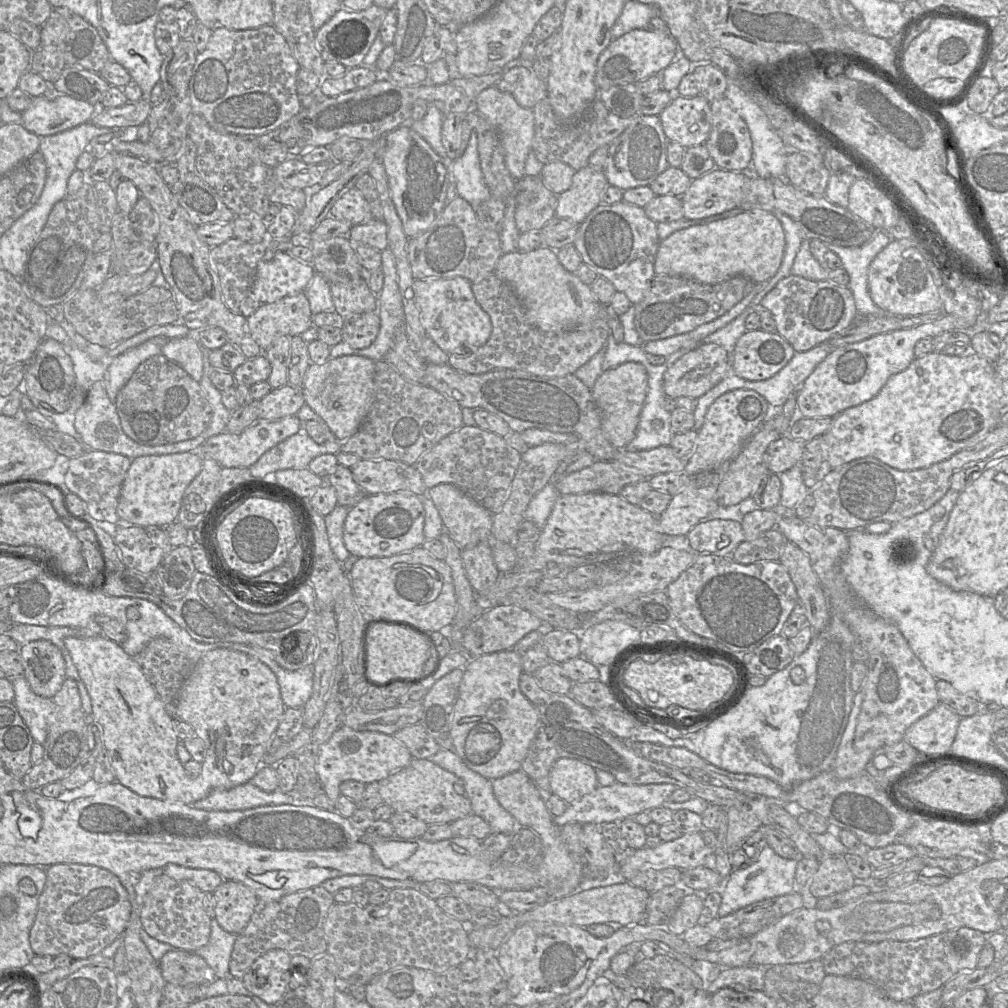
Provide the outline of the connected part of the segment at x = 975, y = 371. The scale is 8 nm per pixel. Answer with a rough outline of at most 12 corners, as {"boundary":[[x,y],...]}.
{"boundary":[[916,357],[821,435],[829,467],[930,467],[999,426],[993,362]]}

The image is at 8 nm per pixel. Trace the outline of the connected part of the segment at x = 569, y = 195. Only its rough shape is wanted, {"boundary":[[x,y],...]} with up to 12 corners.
{"boundary":[[602,170],[575,171],[556,218],[581,223],[609,186]]}

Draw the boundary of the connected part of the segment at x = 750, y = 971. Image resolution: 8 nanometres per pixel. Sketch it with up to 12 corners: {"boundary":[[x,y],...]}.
{"boundary":[[723,968],[706,987],[713,996],[720,989],[741,984],[763,991],[765,968]]}

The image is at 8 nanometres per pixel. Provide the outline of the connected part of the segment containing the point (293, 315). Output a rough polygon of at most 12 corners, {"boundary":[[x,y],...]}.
{"boundary":[[305,292],[262,304],[247,317],[265,351],[313,326]]}

